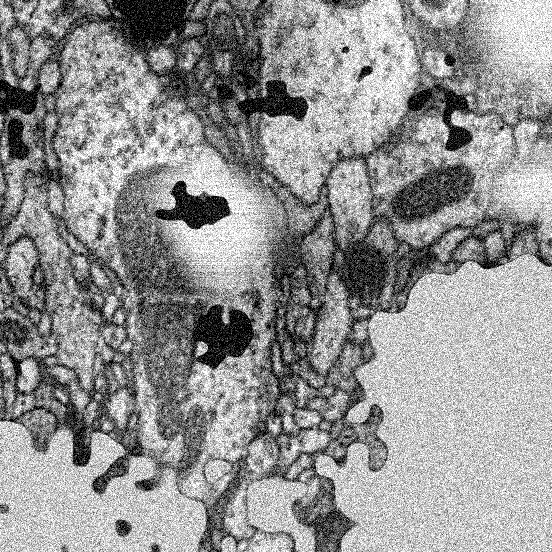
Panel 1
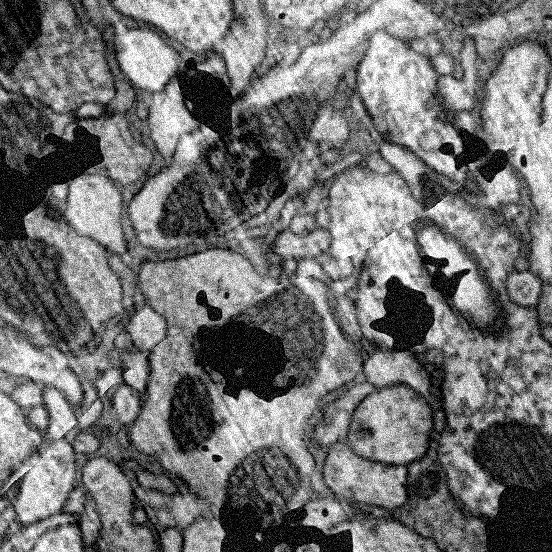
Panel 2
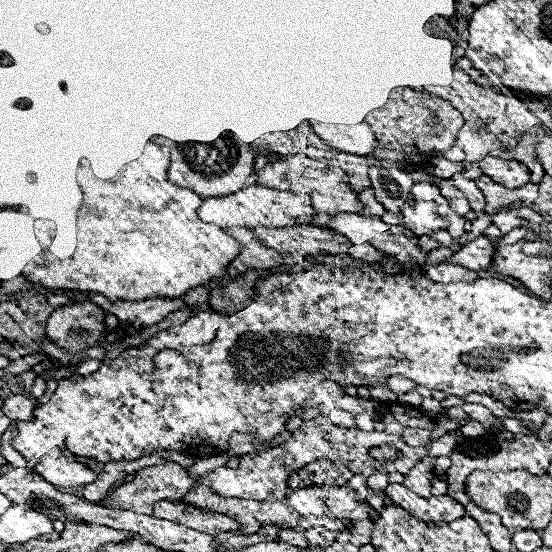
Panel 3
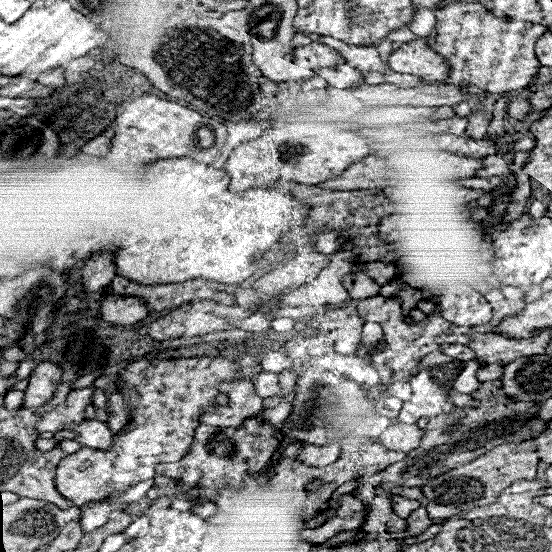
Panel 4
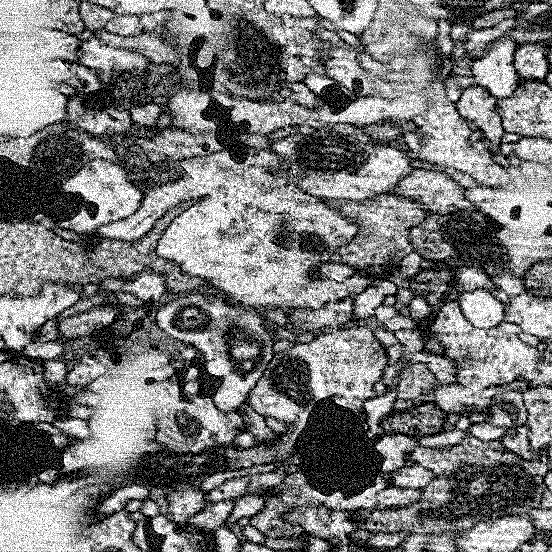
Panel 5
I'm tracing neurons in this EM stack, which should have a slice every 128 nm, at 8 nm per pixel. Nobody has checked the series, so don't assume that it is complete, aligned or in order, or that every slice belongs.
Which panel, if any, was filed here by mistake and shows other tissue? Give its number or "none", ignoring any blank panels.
2

